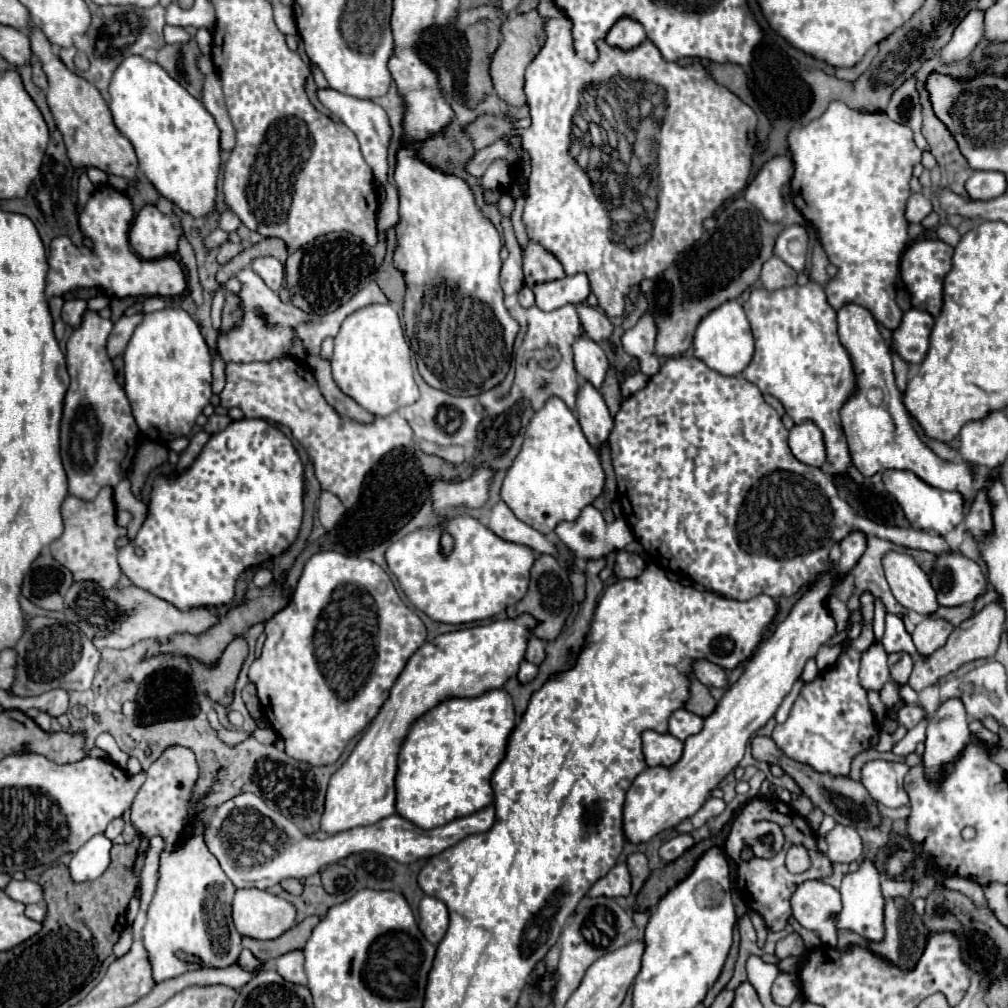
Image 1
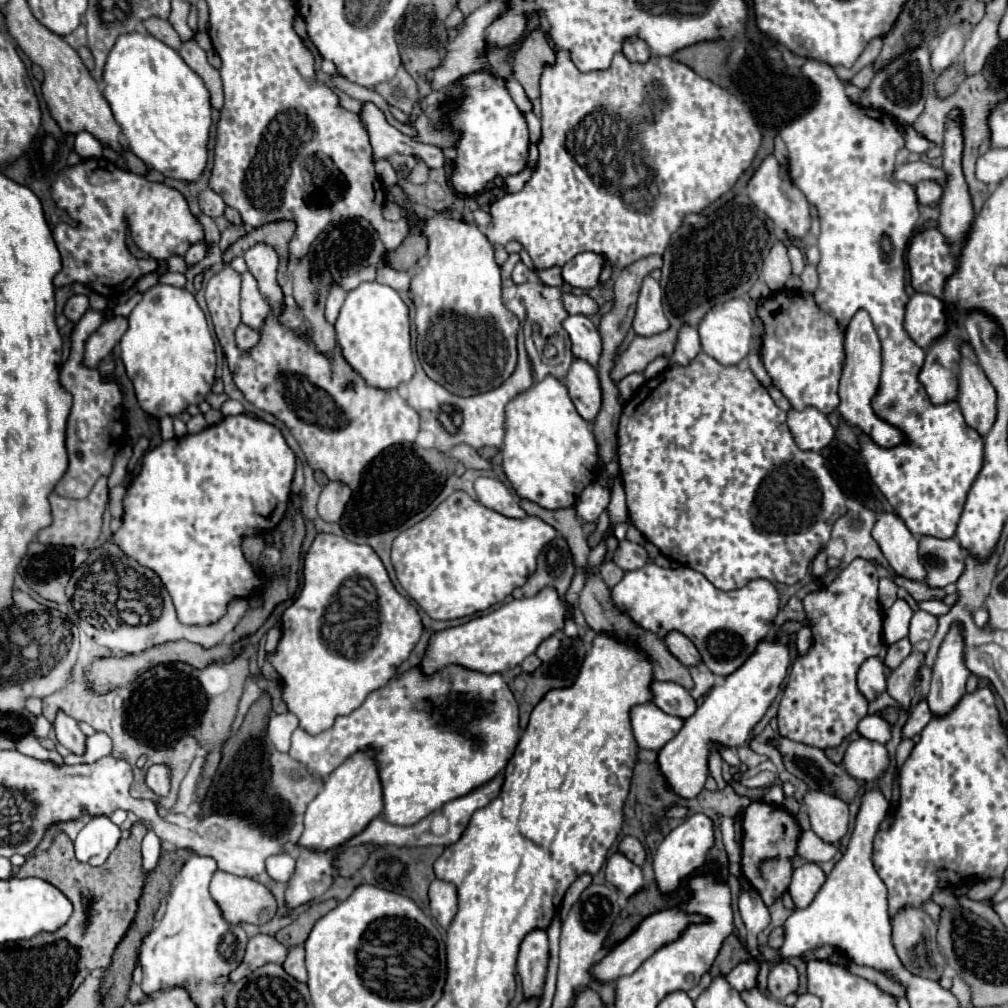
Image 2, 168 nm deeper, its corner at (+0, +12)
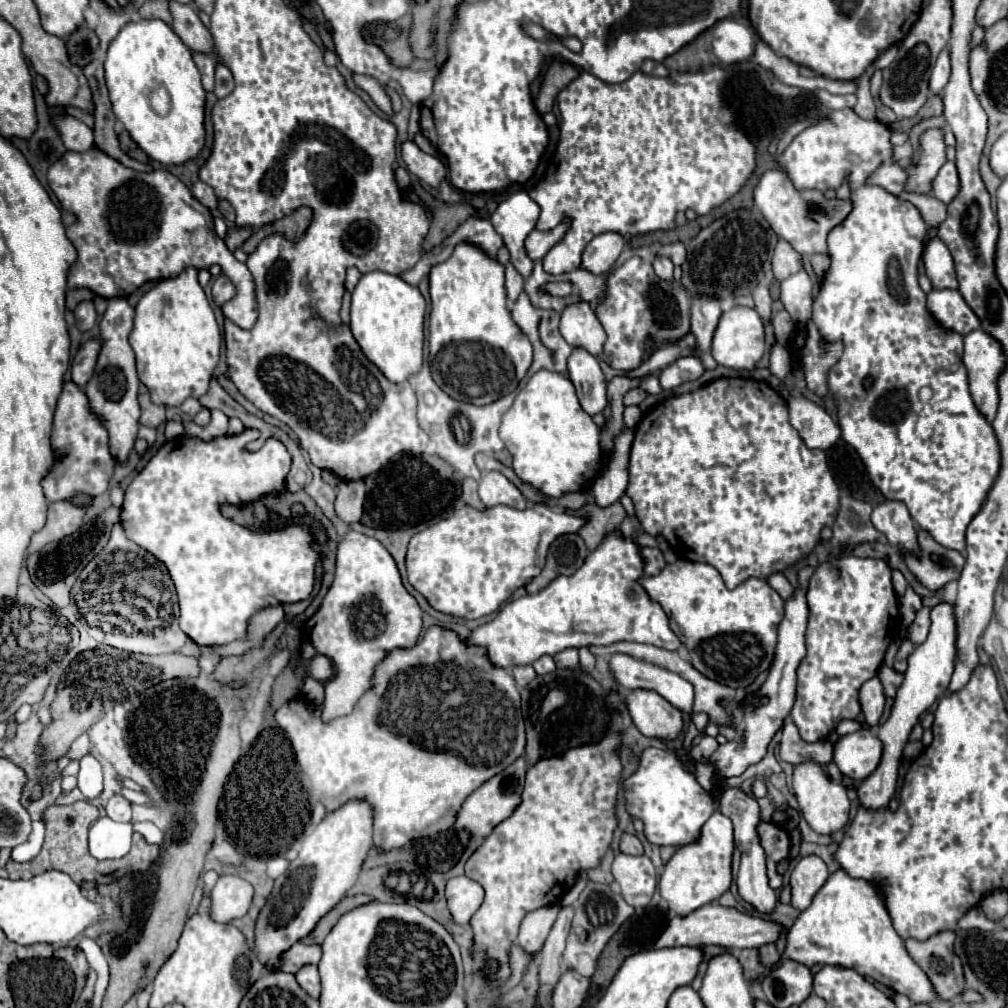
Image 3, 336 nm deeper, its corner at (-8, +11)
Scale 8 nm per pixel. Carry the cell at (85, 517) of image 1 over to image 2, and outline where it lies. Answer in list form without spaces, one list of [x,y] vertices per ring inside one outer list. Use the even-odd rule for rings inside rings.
[[[100,477],[98,483],[94,485],[94,489],[90,491],[88,497],[84,499],[66,499],[60,497],[56,493],[50,495],[50,505],[52,505],[52,515],[54,521],[50,527],[42,529],[38,533],[38,541],[40,543],[48,543],[48,545],[64,545],[64,547],[74,547],[74,549],[82,549],[82,551],[92,551],[100,545],[100,531],[102,531],[102,515],[108,503],[108,485],[106,485],[106,477]]]

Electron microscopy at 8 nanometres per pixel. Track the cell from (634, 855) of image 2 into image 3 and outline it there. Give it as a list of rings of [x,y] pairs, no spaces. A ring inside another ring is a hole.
[[[622,834],[622,838],[620,838],[620,852],[638,856],[638,854],[644,854],[644,848],[642,848],[640,840],[634,834]]]

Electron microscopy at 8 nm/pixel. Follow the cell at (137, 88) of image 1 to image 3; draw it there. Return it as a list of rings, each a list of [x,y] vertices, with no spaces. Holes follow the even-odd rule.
[[[164,20],[128,22],[108,46],[104,70],[119,128],[127,131],[150,158],[162,164],[182,164],[202,150],[206,92],[190,48]],[[156,86],[164,86],[170,94],[170,110],[166,116],[158,116],[150,108],[148,94]]]

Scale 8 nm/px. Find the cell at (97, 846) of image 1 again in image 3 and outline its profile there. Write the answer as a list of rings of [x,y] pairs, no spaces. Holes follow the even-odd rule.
[[[108,816],[98,818],[90,826],[90,854],[98,860],[122,858],[130,850],[132,832],[130,822],[114,822]]]

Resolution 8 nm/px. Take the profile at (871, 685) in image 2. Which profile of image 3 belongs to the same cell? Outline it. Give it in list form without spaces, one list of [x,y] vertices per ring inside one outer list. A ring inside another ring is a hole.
[[[870,678],[870,682],[864,682],[860,688],[860,706],[862,706],[862,714],[866,718],[868,726],[876,726],[878,720],[882,718],[884,712],[884,694],[882,694],[882,684],[878,682],[878,678]]]

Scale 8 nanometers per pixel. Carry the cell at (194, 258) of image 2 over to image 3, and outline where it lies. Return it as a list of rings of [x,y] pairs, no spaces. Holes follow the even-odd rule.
[[[186,268],[180,276],[158,282],[140,298],[130,346],[136,354],[138,378],[150,390],[154,404],[180,406],[186,398],[200,398],[206,394],[220,360],[220,328],[198,284],[198,270]]]

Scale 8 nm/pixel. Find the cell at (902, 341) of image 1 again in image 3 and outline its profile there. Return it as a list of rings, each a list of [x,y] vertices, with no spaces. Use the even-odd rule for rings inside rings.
[[[932,290],[928,294],[928,310],[942,326],[962,336],[980,328],[982,324],[958,290]]]

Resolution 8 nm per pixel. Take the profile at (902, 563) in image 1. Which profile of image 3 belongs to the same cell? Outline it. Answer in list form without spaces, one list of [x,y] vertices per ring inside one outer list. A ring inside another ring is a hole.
[[[884,500],[874,506],[870,518],[872,518],[874,528],[888,536],[890,544],[900,548],[902,552],[912,550],[914,554],[918,554],[916,528],[904,502]]]

